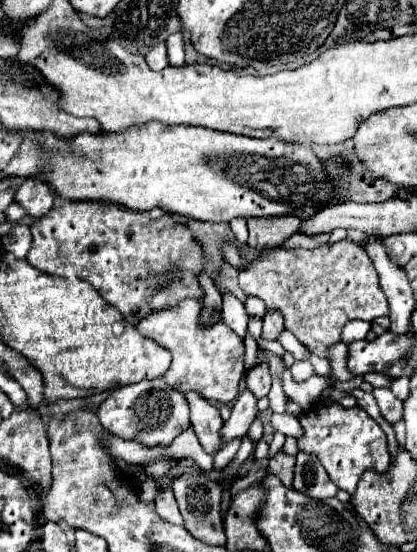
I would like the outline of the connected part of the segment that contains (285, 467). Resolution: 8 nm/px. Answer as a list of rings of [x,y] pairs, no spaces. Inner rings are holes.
[[[278,452],[272,460],[270,460],[270,466],[268,466],[268,472],[276,474],[284,486],[292,486],[292,478],[294,478],[294,464],[296,464],[296,458],[294,456],[288,456],[284,452]]]

